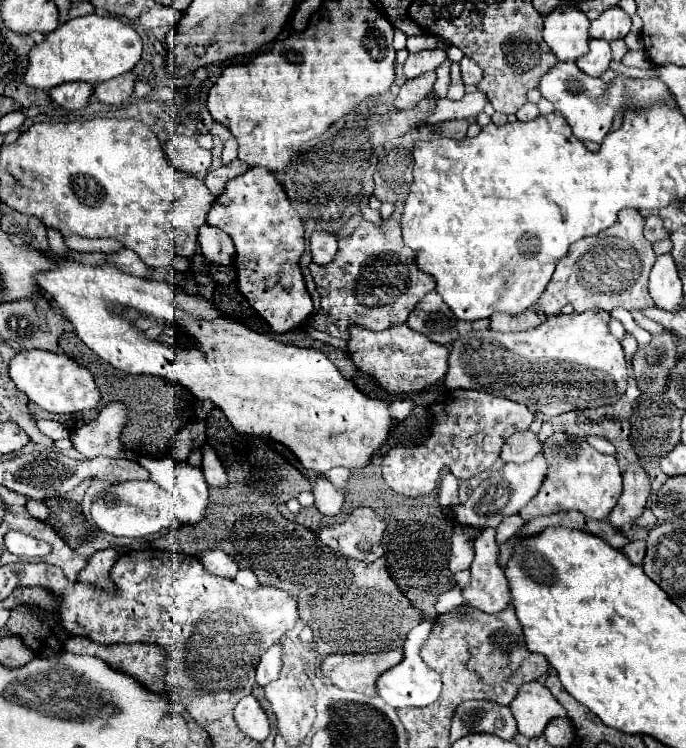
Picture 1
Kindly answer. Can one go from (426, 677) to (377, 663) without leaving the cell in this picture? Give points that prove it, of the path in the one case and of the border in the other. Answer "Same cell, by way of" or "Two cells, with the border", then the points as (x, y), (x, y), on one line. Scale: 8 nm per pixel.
Two cells, with the border (378, 680), (386, 670), (397, 666), (404, 659), (403, 649)

